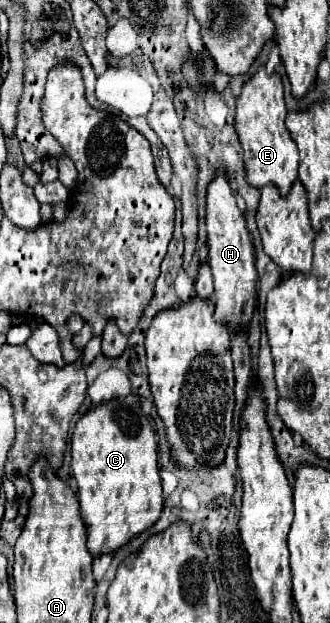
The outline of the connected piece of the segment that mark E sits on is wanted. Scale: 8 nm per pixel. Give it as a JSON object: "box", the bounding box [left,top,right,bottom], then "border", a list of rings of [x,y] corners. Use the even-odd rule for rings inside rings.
{"box":[236,66,298,196],"border":[[[260,66],[256,74],[248,82],[244,82],[240,96],[236,98],[236,132],[244,150],[248,182],[256,188],[276,184],[282,196],[288,194],[292,182],[298,176],[298,150],[284,120],[286,104],[282,78],[278,72],[268,74],[266,66]]]}

